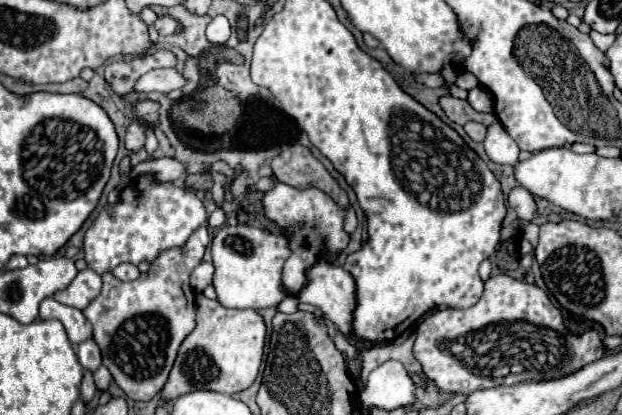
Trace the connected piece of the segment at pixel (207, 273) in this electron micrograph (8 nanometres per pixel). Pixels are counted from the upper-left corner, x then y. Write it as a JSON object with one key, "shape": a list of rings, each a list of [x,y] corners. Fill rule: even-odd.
{"shape":[[[200,263],[190,275],[190,283],[192,283],[192,287],[196,287],[198,293],[202,293],[212,283],[212,275],[214,275],[214,265],[212,263]]]}

